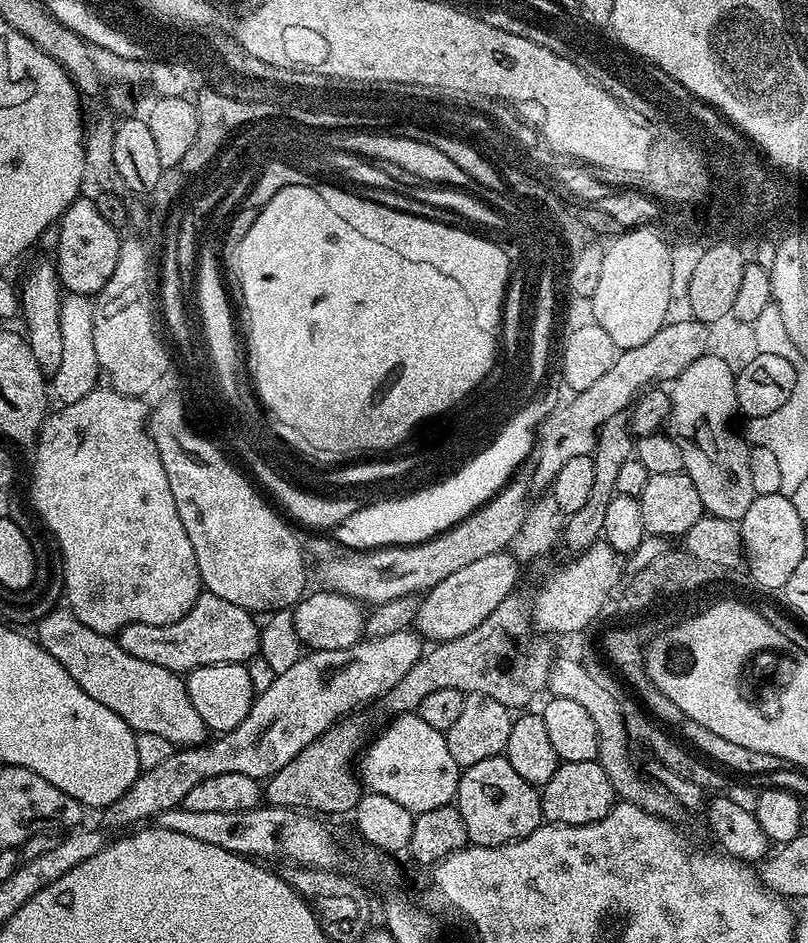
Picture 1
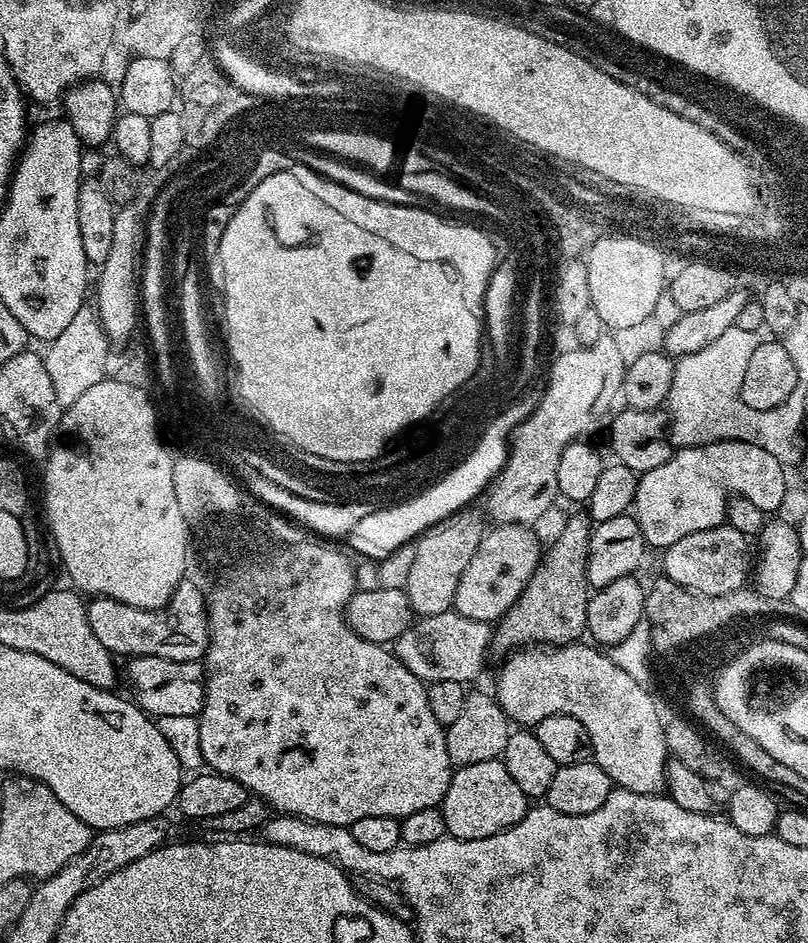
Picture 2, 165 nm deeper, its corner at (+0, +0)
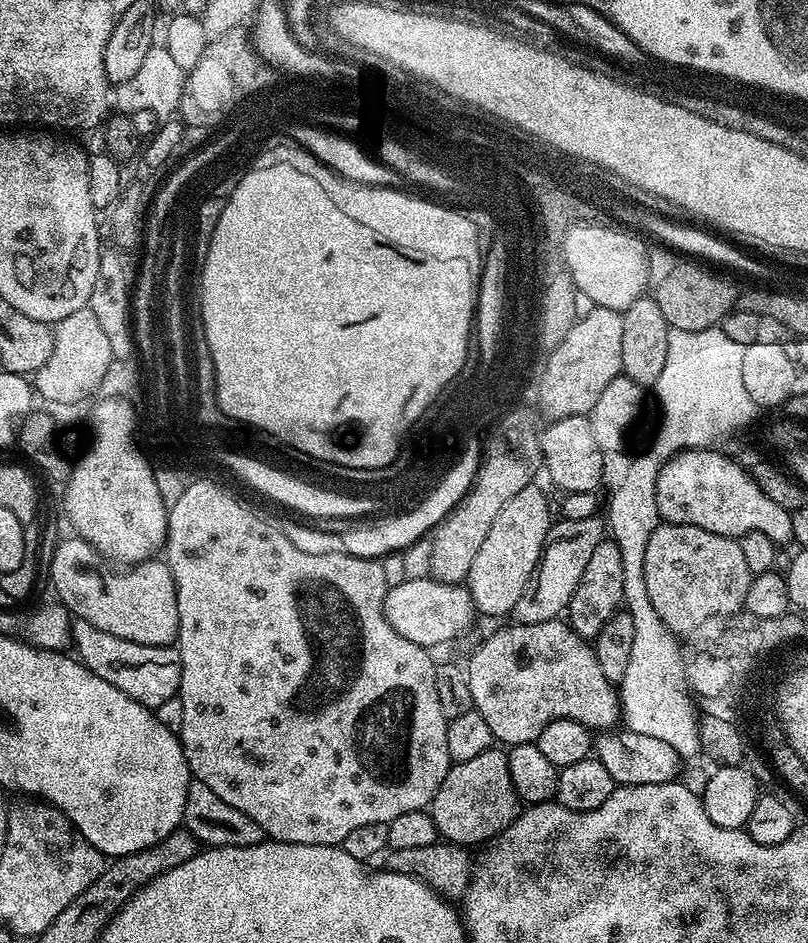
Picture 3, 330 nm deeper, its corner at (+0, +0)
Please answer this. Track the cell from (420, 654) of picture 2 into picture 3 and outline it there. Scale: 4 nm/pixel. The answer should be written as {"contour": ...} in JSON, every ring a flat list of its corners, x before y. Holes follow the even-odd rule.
{"contour":[[599,515,573,520,557,519,540,555,540,566,534,570,526,590,522,590,522,598,514,602,511,619,517,624,537,624,563,617,570,598,574,598,574,590,578,590,578,582,582,582,582,573,594,555,594,546,598,546,605,536,606,524]]}

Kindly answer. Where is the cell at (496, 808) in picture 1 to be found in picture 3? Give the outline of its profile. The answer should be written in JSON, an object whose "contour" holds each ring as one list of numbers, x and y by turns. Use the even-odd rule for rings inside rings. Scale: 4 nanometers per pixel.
{"contour":[[493,746,469,761,453,763,446,778,442,778,442,786,438,786,438,794,434,794,430,811,437,833,445,841,471,846,483,840,495,841,501,832,505,832,518,815,516,804,518,797,514,782,510,782,507,751]]}

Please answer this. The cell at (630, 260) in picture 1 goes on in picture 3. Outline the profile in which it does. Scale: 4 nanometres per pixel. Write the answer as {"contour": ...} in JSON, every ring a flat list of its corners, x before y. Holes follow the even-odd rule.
{"contour":[[621,227,616,232,600,232,600,228,588,228,584,232,581,228,580,233,571,237,568,241,568,259,571,271,575,273,572,280,576,284,576,291,585,301,602,308,615,308,623,310,629,308,638,297,645,295,647,284,650,284,648,274,648,248,643,244,634,233,628,232]]}

